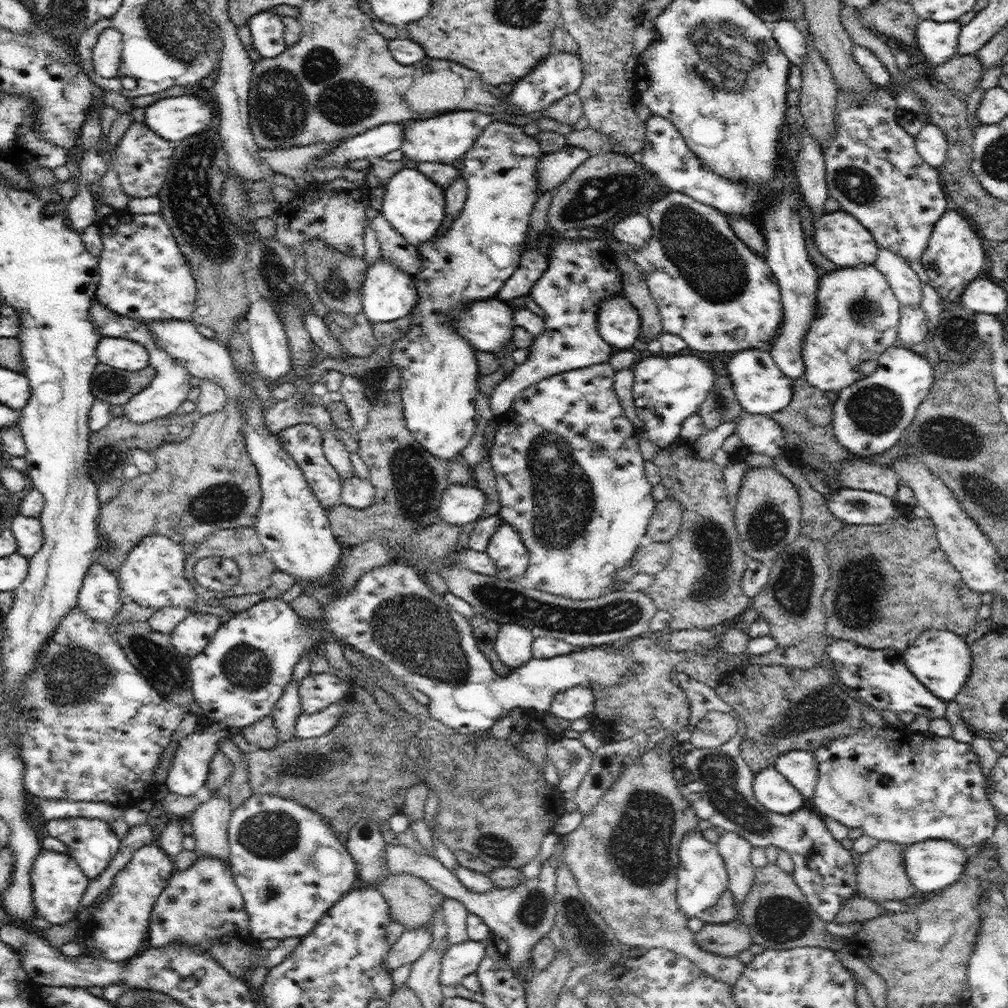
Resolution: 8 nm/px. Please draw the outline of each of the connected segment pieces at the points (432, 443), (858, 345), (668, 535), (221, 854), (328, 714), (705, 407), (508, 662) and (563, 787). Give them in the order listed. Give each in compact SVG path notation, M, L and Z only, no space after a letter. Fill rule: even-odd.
M492 121L463 157L464 168L460 172L466 181L467 195L459 217L443 236L436 236L417 248L422 259L422 268L415 276L419 302L410 314L410 331L391 345L391 364L402 373L397 390L401 394L408 430L430 454L446 462L459 458L475 433L475 408L481 378L475 347L457 334L453 322L466 303L496 298L504 283L518 268L522 253L526 250L525 238L531 226L534 203L539 197L536 169L544 155L538 140L525 134L521 126L508 121Z
M874 264L838 268L836 272L822 274L822 278L819 278L814 318L803 340L804 378L818 390L839 393L854 382L868 377L868 374L878 368L880 355L887 348L898 344L900 315L901 304L886 277Z
M667 497L657 501L654 514L647 526L647 535L656 542L670 542L682 524L681 502Z
M212 793L208 801L200 803L190 817L196 839L198 856L216 858L230 866L229 822L233 808L230 800L218 793Z
M341 701L327 706L316 714L302 715L296 722L296 738L300 740L330 734L330 731L338 726L342 714L346 714L344 707L345 701Z
M719 367L716 369L718 371L715 372L716 380L714 380L714 386L712 386L704 402L697 410L706 429L710 430L739 418L744 412L736 398L733 383L728 374L725 370L719 369Z
M505 623L498 625L494 649L498 659L512 670L533 658L531 647L534 639L530 628L524 628L517 623Z
M562 736L555 743L550 743L547 758L556 765L561 798L574 800L580 783L590 770L593 752L580 739Z

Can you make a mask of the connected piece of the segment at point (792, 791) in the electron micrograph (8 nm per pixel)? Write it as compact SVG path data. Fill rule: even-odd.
M774 766L755 775L753 791L758 802L772 812L790 814L804 807L800 791Z

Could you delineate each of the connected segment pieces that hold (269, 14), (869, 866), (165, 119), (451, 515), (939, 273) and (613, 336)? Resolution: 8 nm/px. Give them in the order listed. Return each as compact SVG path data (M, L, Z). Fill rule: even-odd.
M270 8L255 14L247 22L252 46L259 50L263 58L278 56L287 47L281 18Z
M879 841L872 850L857 856L857 895L875 902L888 902L904 900L918 893L904 869L903 850L906 847L895 842Z
M174 96L174 98L164 98L164 100L158 100L145 108L146 121L145 124L152 131L156 132L160 137L166 141L170 141L174 144L194 136L194 134L200 134L202 130L210 128L211 122L218 118L216 112L216 104L214 100L208 102L206 98L196 98L196 96Z
M475 482L466 486L465 484L449 484L442 493L441 503L439 504L439 519L446 524L464 526L468 522L475 521L486 506L486 497L478 489Z
M948 209L935 222L927 248L919 258L929 276L929 284L938 292L940 298L952 303L960 303L966 287L982 272L986 254L978 234L968 224L967 216L961 211Z
M617 292L603 298L597 319L600 336L608 346L619 349L635 349L639 346L640 315L624 293Z

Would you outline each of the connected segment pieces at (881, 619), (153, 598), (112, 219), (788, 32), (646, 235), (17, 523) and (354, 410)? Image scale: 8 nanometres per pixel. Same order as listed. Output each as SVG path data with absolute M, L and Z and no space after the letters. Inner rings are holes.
M902 505L901 512L897 512L894 518L889 518L882 524L870 524L865 526L853 525L844 523L843 527L834 533L827 541L826 560L831 570L830 581L822 600L822 608L826 614L825 632L830 639L845 639L851 642L858 642L861 646L869 647L870 649L886 649L892 648L897 651L904 652L908 647L914 645L916 639L924 633L934 629L948 630L958 634L961 637L966 637L974 630L978 620L978 612L982 607L982 596L980 593L971 590L964 581L961 574L954 568L954 565L948 560L946 553L941 549L937 539L935 524L932 519L919 518L915 516L912 509L906 509Z
M161 534L145 536L126 555L116 572L124 597L129 597L138 605L155 611L168 606L184 607L193 611L196 592L192 584L184 578L186 557L178 541Z
M114 209L96 224L104 244L98 257L100 278L95 292L99 303L116 314L144 324L190 321L197 297L196 281L163 216Z
M788 19L778 21L773 28L773 35L791 64L801 67L805 63L807 46L795 22Z
M630 213L614 225L613 236L626 242L634 249L644 249L652 239L652 225L649 218L641 213Z
M19 513L11 520L11 531L17 540L17 553L32 558L43 543L41 520L36 516Z
M345 374L338 390L340 399L348 407L352 420L352 426L349 430L354 435L358 434L364 428L364 425L367 423L369 410L371 409L371 403L368 401L364 389L365 386L358 378Z

